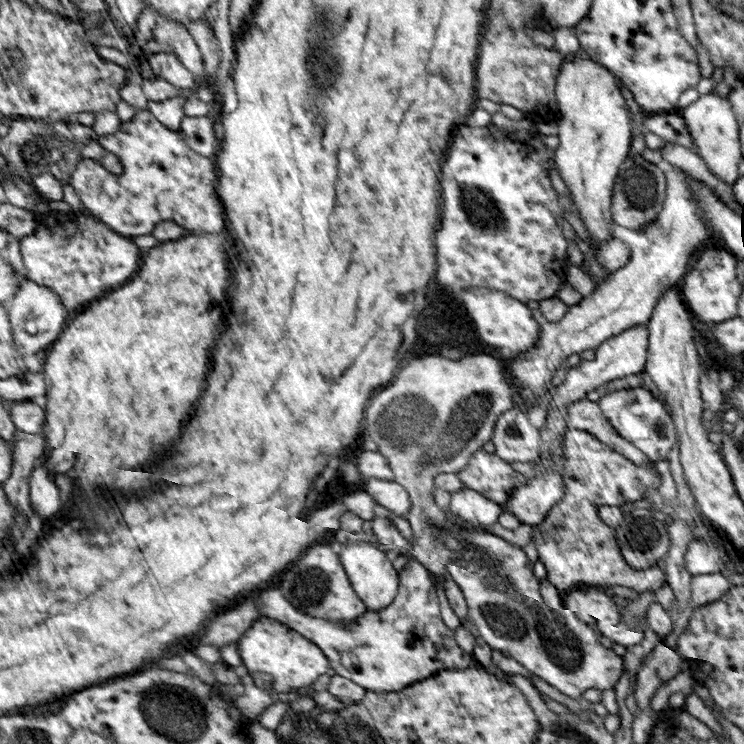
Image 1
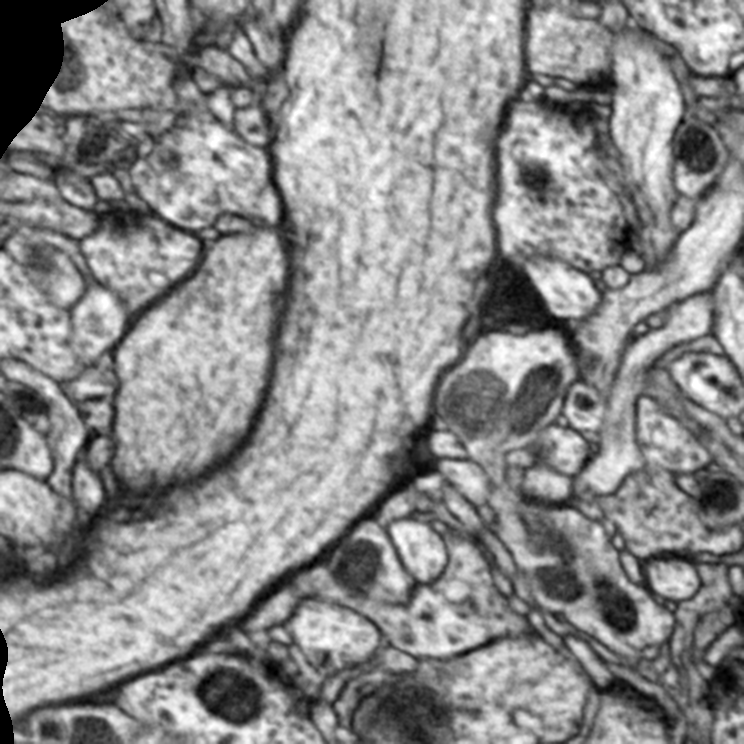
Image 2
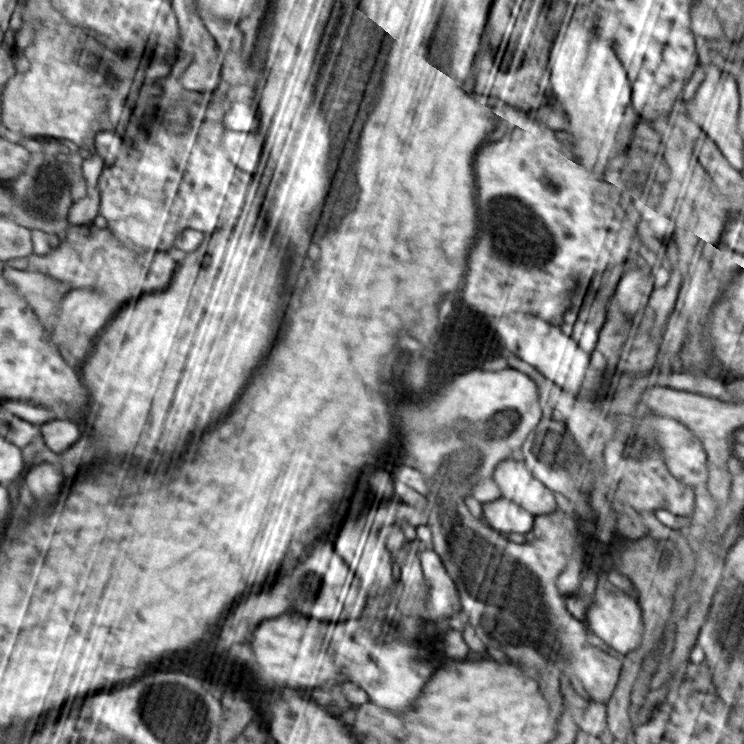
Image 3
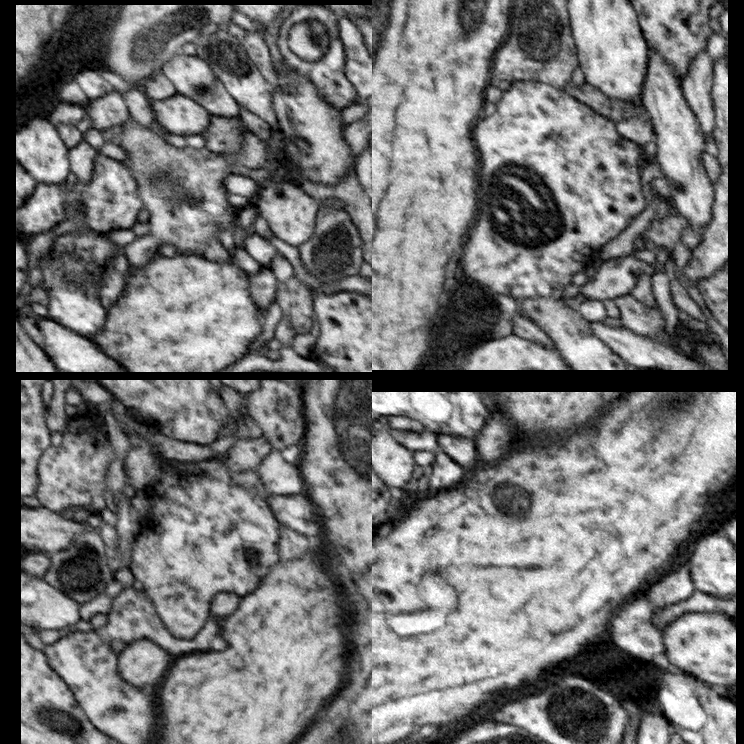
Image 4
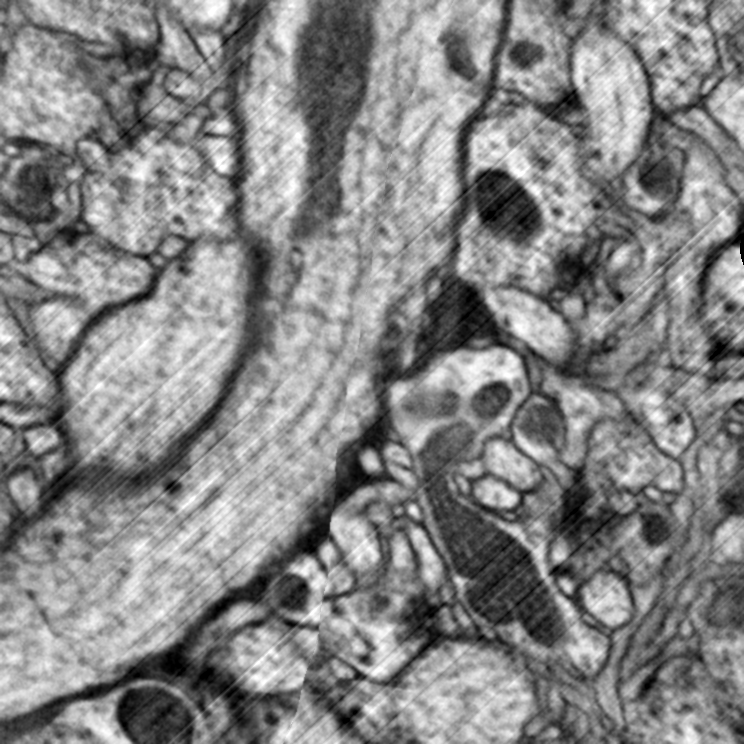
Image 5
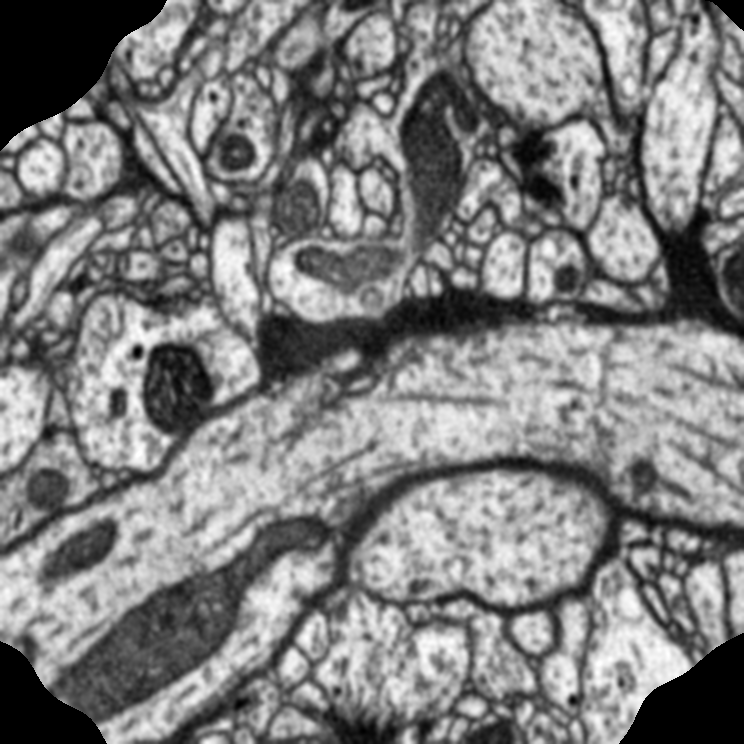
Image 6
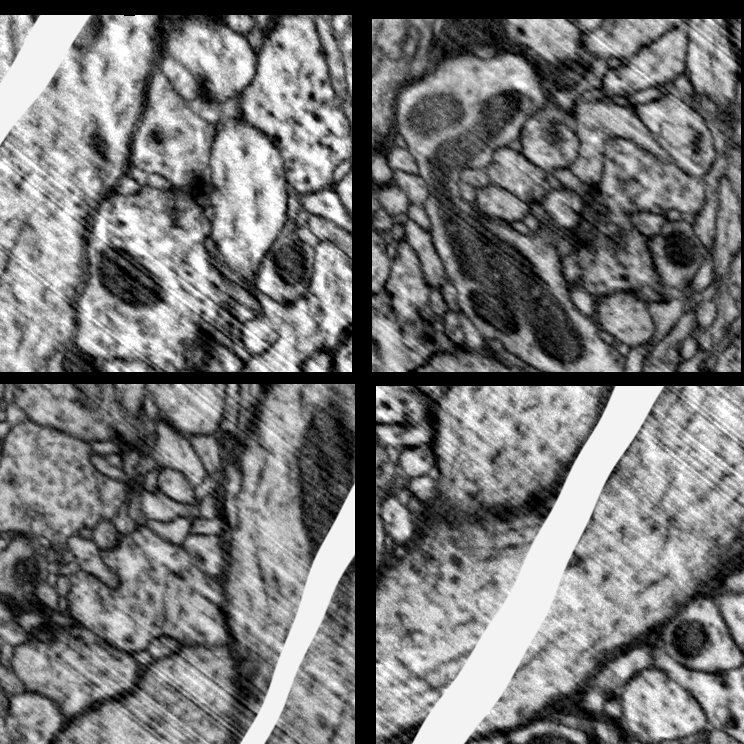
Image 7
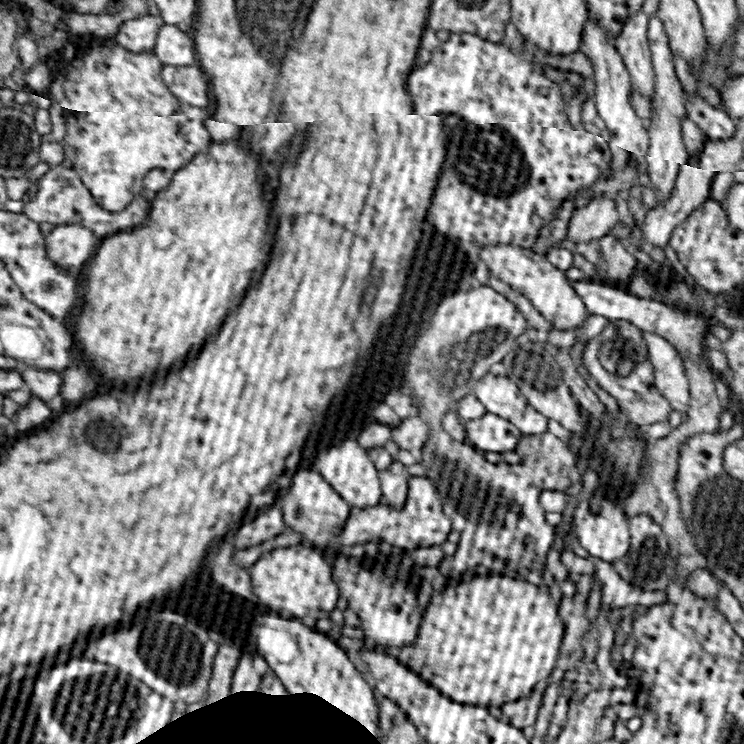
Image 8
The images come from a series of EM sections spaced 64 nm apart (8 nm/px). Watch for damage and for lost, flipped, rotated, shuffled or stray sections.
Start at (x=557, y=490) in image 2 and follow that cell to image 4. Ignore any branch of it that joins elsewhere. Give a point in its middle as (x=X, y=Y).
(x=180, y=115)

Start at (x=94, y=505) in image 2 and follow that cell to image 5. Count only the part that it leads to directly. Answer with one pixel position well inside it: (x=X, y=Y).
(x=28, y=492)

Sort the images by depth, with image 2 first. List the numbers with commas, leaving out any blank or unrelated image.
2, 1, 7, 5, 3, 6, 8, 4

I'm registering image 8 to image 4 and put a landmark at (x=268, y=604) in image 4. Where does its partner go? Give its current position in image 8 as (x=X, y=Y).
(x=198, y=180)

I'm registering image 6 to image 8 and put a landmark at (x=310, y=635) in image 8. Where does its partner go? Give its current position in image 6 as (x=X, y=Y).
(x=647, y=190)

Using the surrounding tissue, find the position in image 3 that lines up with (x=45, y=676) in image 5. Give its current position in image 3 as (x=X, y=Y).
(x=64, y=671)

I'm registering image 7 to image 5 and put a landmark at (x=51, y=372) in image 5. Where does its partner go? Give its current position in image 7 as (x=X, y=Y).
(x=432, y=397)

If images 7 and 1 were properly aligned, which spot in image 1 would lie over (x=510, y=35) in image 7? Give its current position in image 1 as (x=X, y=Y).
(x=480, y=336)

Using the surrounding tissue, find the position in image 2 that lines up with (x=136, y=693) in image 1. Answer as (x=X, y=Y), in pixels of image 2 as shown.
(x=192, y=677)

